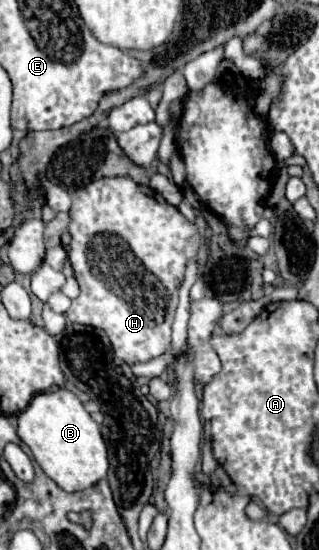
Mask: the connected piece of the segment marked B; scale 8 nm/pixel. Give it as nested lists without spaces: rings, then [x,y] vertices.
[[[67,389],[39,393],[29,407],[19,413],[17,435],[31,449],[43,473],[67,493],[83,491],[107,477],[109,459],[101,429],[85,411],[83,403]]]

